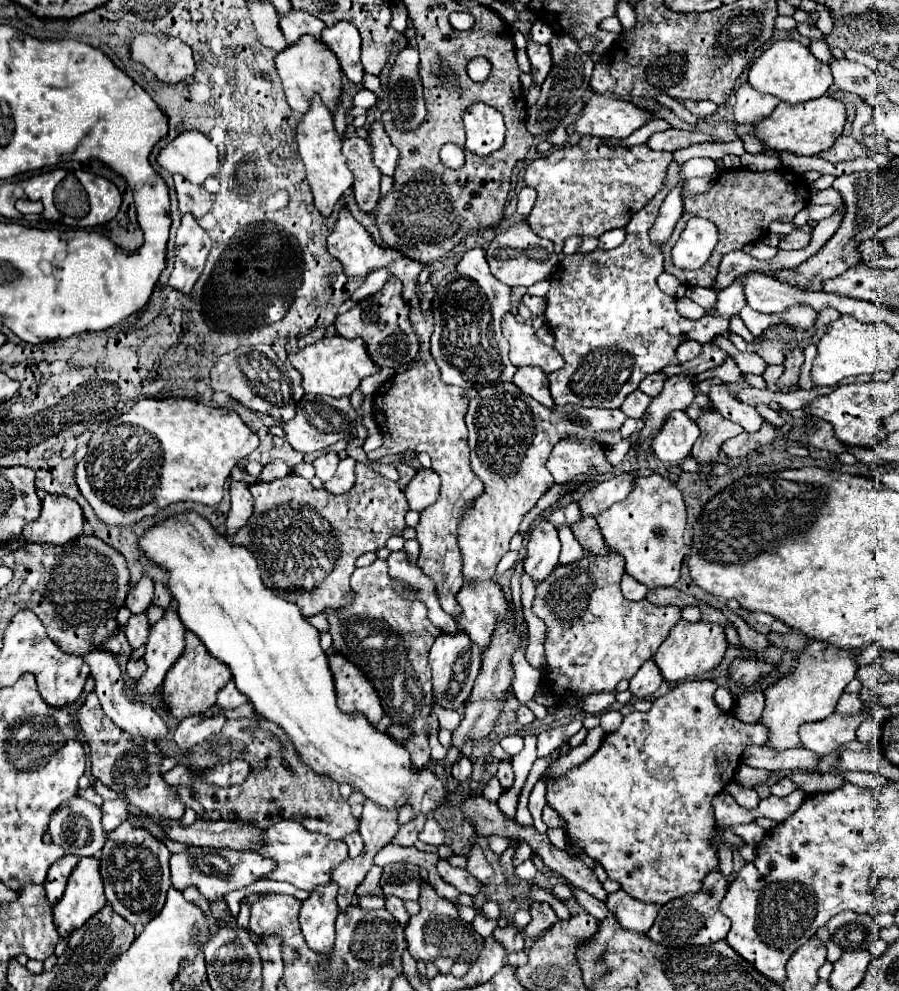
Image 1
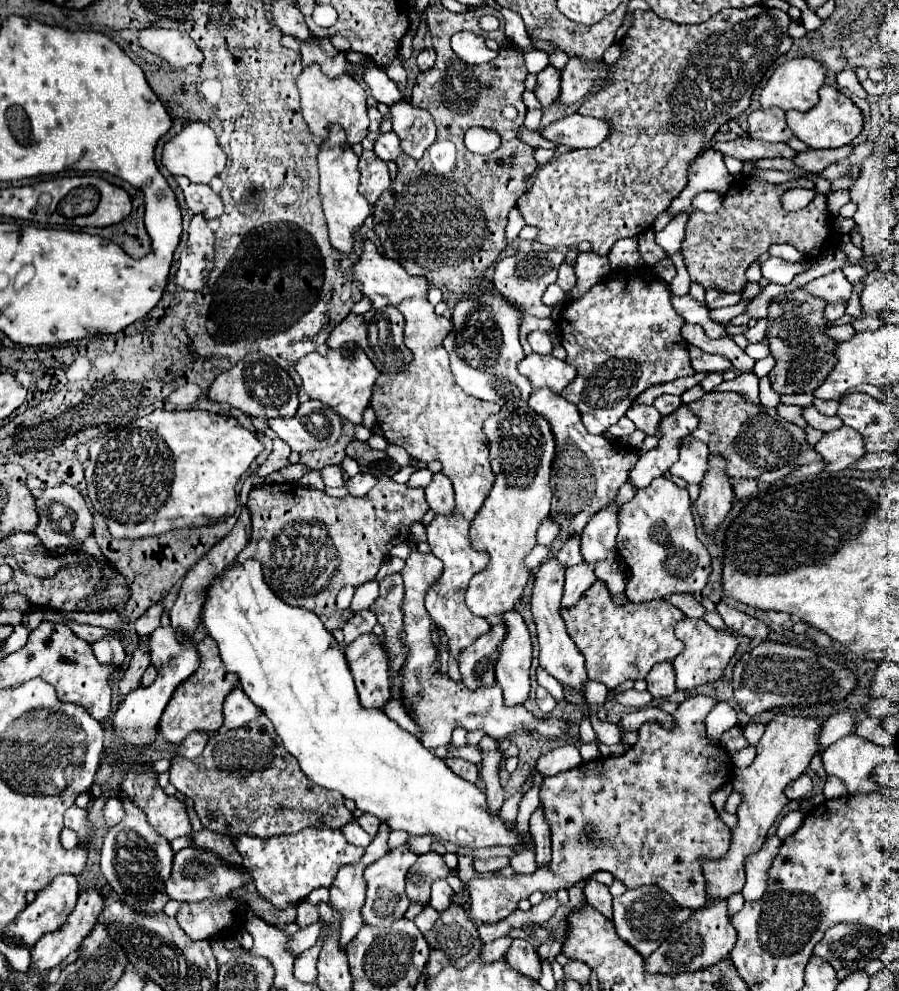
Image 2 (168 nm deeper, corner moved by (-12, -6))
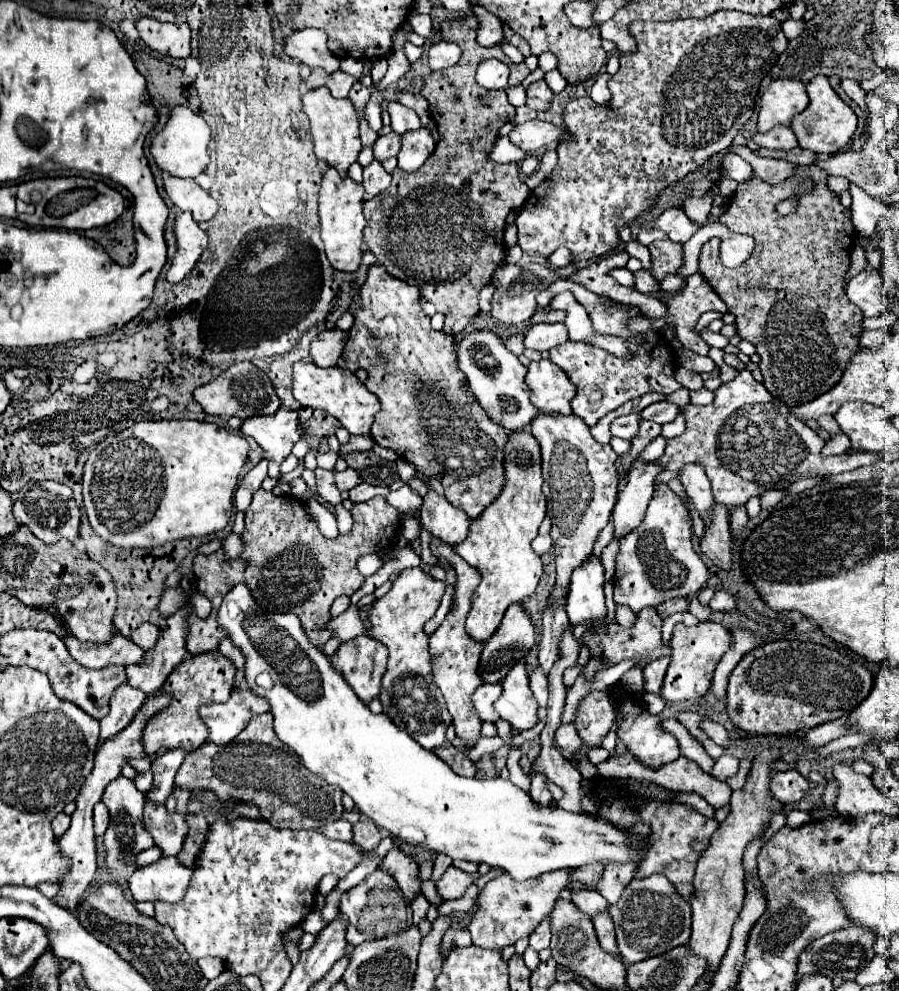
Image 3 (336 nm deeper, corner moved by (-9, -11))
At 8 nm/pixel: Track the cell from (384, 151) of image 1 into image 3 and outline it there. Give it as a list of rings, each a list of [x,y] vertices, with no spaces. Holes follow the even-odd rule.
[[[388,133],[376,139],[374,143],[374,159],[384,161],[388,157],[396,157],[400,151],[400,135],[398,133]]]

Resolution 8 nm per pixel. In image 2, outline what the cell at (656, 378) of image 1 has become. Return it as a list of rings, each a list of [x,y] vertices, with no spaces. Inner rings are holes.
[[[659,396],[655,402],[653,402],[653,406],[659,410],[659,414],[661,416],[667,416],[667,414],[671,414],[671,412],[675,412],[679,406],[681,406],[683,402],[681,402],[681,396]]]

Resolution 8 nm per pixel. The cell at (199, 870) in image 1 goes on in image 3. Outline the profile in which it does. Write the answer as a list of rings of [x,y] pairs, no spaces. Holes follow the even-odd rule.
[[[162,857],[156,863],[138,869],[128,879],[128,887],[134,901],[178,903],[186,895],[190,877],[192,869],[182,865],[178,857]]]

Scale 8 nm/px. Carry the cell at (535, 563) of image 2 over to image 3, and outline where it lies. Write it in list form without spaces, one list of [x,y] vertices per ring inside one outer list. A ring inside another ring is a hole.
[[[538,535],[534,541],[532,541],[532,549],[538,553],[538,555],[544,555],[546,551],[550,551],[552,547],[552,539],[548,535]]]

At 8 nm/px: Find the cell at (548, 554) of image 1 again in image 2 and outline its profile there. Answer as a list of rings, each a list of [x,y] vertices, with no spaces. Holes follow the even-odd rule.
[[[555,558],[547,560],[537,572],[535,572],[535,586],[533,586],[533,596],[531,596],[531,612],[533,620],[537,624],[537,634],[539,634],[539,664],[563,686],[577,690],[581,696],[583,684],[589,680],[587,670],[585,670],[585,660],[583,654],[579,654],[577,646],[571,642],[565,622],[559,614],[559,604],[563,596],[563,582],[565,582],[565,570],[559,566]]]

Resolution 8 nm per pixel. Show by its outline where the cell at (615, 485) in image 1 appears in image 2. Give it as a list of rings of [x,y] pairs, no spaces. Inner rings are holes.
[[[611,502],[607,510],[601,510],[591,518],[581,534],[581,556],[587,564],[597,564],[615,556],[615,536],[617,536],[617,508]]]

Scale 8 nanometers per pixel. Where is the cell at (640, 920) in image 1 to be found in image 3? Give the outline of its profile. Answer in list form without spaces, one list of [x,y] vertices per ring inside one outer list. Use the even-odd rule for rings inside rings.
[[[664,875],[632,879],[618,903],[610,905],[610,915],[616,927],[620,959],[628,965],[662,955],[682,943],[688,943],[690,903],[680,899],[672,883]]]

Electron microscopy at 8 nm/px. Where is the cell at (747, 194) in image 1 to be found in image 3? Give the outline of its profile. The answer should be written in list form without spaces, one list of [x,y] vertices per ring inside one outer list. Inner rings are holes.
[[[808,165],[808,167],[800,167],[794,177],[790,177],[790,179],[778,183],[778,185],[768,185],[768,183],[764,183],[760,177],[756,177],[756,175],[754,175],[748,183],[740,183],[738,189],[736,189],[736,193],[734,193],[734,195],[730,197],[730,201],[728,201],[728,209],[718,217],[718,221],[720,221],[722,225],[726,225],[726,227],[728,227],[730,231],[734,231],[734,233],[746,233],[746,235],[754,237],[754,241],[756,241],[754,253],[752,253],[750,259],[748,259],[746,263],[742,263],[738,269],[728,269],[728,267],[722,265],[722,261],[720,261],[720,239],[718,239],[718,237],[712,237],[708,243],[704,243],[702,253],[700,253],[700,275],[708,281],[708,285],[714,289],[714,293],[726,303],[728,311],[736,315],[738,335],[740,335],[742,339],[748,339],[748,341],[750,341],[752,345],[756,345],[756,349],[758,349],[758,355],[760,355],[760,359],[762,359],[762,361],[760,361],[760,371],[762,371],[762,375],[764,375],[764,387],[766,387],[776,399],[780,399],[780,401],[782,401],[784,405],[788,405],[788,407],[798,407],[798,405],[802,405],[802,403],[808,403],[808,401],[812,401],[812,399],[824,395],[828,389],[832,389],[832,387],[840,381],[840,377],[842,377],[842,373],[844,373],[844,369],[846,369],[846,365],[848,365],[848,359],[850,359],[850,357],[856,353],[856,349],[860,347],[860,345],[858,345],[858,335],[860,335],[860,331],[862,331],[862,327],[860,327],[862,315],[860,315],[860,309],[846,297],[846,291],[844,291],[844,275],[846,275],[848,265],[850,265],[850,261],[848,261],[848,251],[850,251],[850,247],[852,247],[852,243],[854,243],[854,239],[856,239],[856,229],[854,229],[852,221],[850,221],[850,211],[842,211],[842,205],[840,205],[838,195],[834,195],[834,193],[828,191],[826,179],[828,179],[828,175],[826,175],[822,169],[818,169],[818,167],[814,167],[814,165]],[[804,181],[812,181],[812,191],[810,191],[810,193],[798,193],[798,189],[800,189],[800,185],[802,185]],[[796,193],[798,193],[800,207],[798,207],[792,215],[788,215],[788,217],[778,215],[778,213],[774,211],[774,205],[776,205],[778,201],[782,201],[782,199],[788,199],[788,197],[796,195]]]

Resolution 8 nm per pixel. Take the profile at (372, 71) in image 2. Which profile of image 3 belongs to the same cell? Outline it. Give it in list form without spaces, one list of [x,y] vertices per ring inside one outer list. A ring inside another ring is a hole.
[[[388,101],[386,111],[390,113],[392,129],[394,129],[396,133],[406,133],[406,131],[410,131],[410,129],[422,127],[418,115],[416,115],[412,109],[408,109],[408,107],[404,107],[404,105],[396,103],[396,101]]]

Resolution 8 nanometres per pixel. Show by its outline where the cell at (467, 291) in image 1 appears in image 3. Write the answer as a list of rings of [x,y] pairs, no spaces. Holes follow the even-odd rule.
[[[488,329],[466,333],[456,345],[456,355],[458,367],[466,375],[472,395],[478,399],[480,407],[494,419],[494,423],[502,425],[504,429],[524,429],[536,417],[538,411],[530,403],[530,389],[524,383],[526,367],[514,353],[506,349],[500,335]]]

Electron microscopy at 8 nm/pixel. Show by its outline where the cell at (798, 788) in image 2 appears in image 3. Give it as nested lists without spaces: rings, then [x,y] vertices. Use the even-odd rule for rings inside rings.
[[[794,769],[772,775],[770,791],[784,805],[800,801],[808,793],[808,789],[810,789],[808,781],[798,771],[794,771]]]

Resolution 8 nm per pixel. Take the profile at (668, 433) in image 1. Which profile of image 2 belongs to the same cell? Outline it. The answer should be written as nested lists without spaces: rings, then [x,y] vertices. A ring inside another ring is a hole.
[[[691,442],[691,446],[679,450],[679,460],[669,468],[673,476],[683,478],[685,482],[701,484],[703,476],[707,472],[707,444],[703,442]]]

